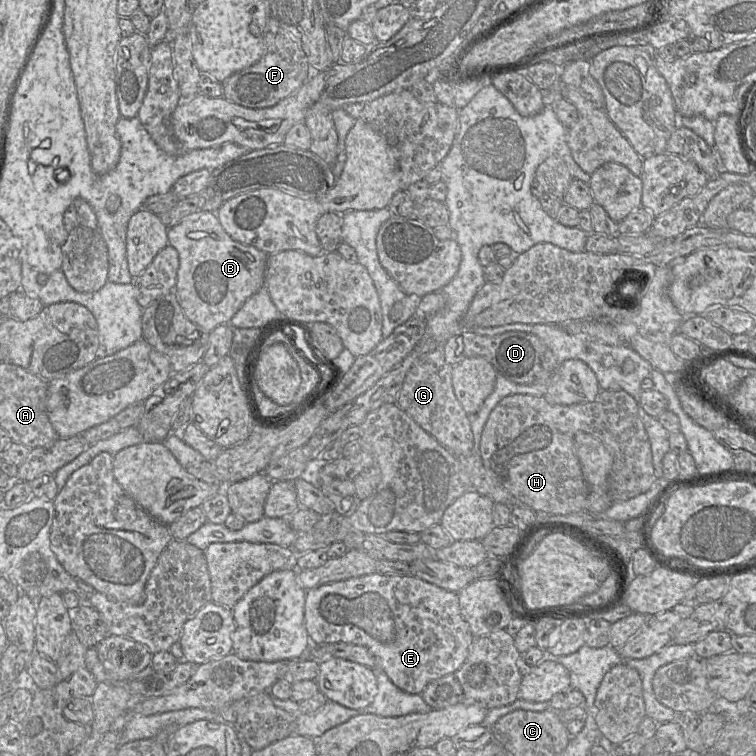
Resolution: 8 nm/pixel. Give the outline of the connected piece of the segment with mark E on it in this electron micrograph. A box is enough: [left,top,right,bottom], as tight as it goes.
[304,572,474,694]

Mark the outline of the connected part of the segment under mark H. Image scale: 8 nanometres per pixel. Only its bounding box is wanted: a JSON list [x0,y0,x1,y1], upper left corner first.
[480,390,657,515]

